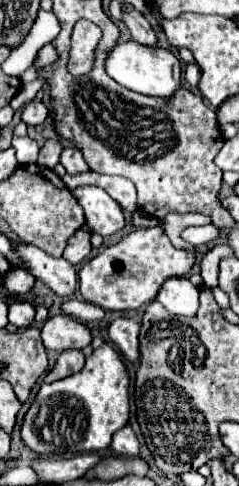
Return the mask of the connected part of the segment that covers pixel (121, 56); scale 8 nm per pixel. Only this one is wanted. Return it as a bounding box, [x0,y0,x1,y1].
[106,40,182,100]

